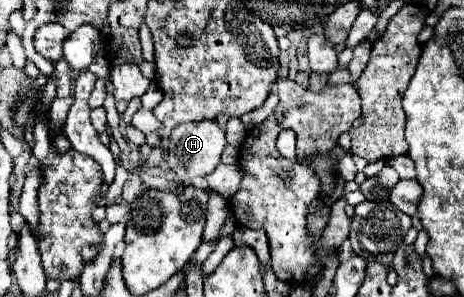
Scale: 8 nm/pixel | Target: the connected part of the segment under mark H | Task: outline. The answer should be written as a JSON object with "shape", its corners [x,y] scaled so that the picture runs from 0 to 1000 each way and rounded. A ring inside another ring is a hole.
{"shape":[[[425,411],[425,418],[386,418],[360,492],[360,545],[369,572],[381,586],[381,606],[407,620],[416,599],[455,586],[476,552],[476,512],[485,492],[485,444],[468,424],[468,411]]]}

